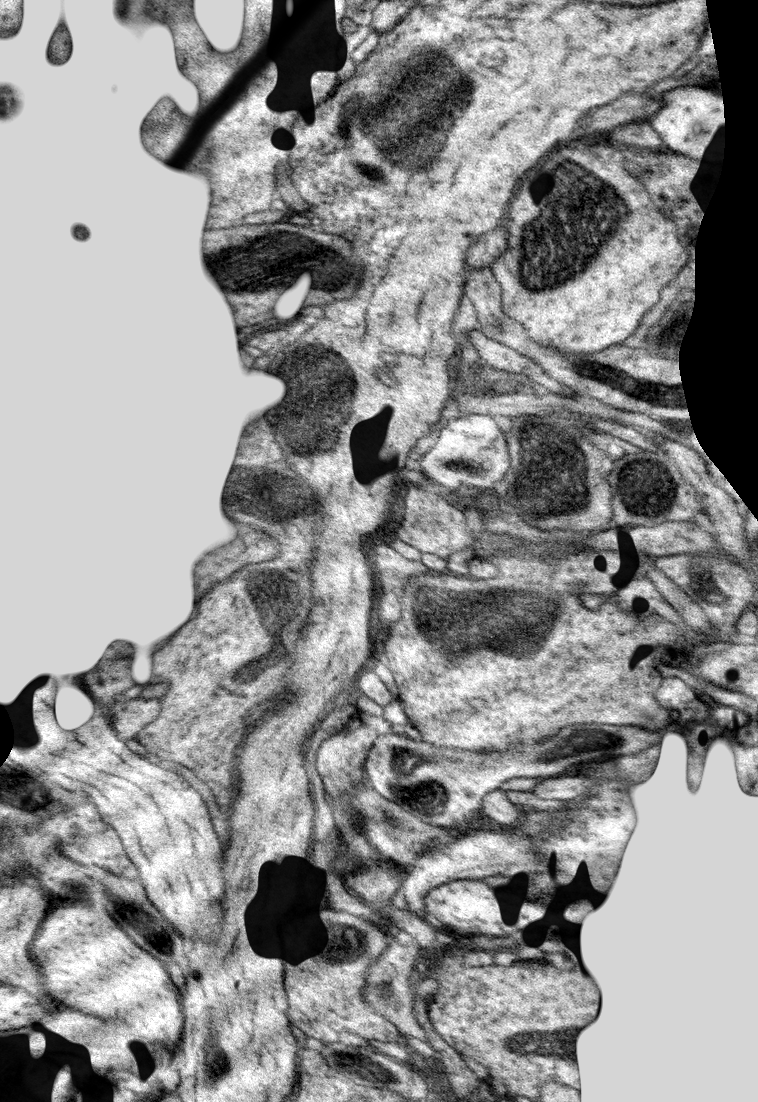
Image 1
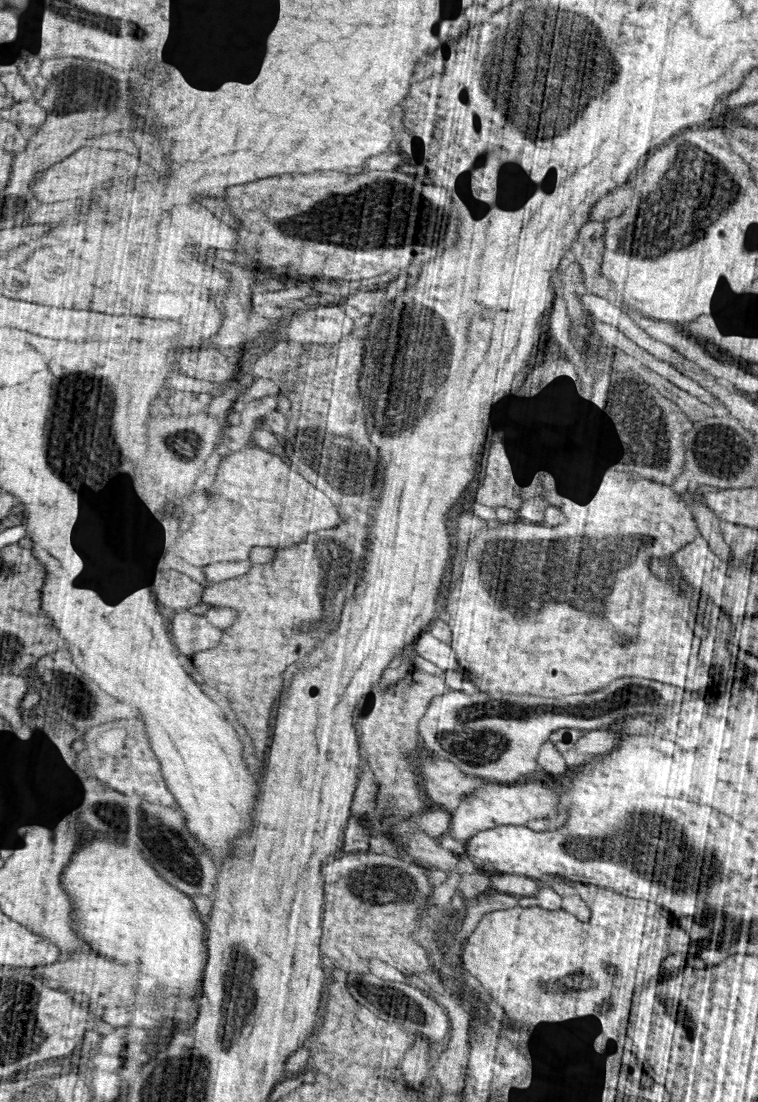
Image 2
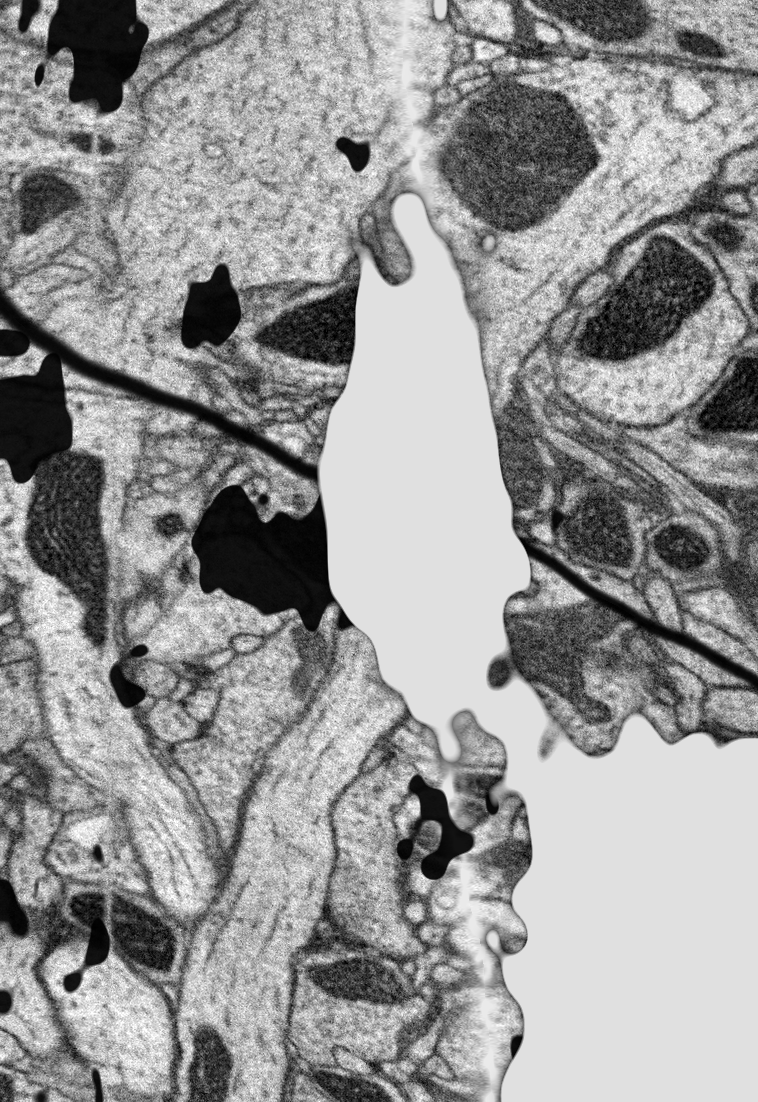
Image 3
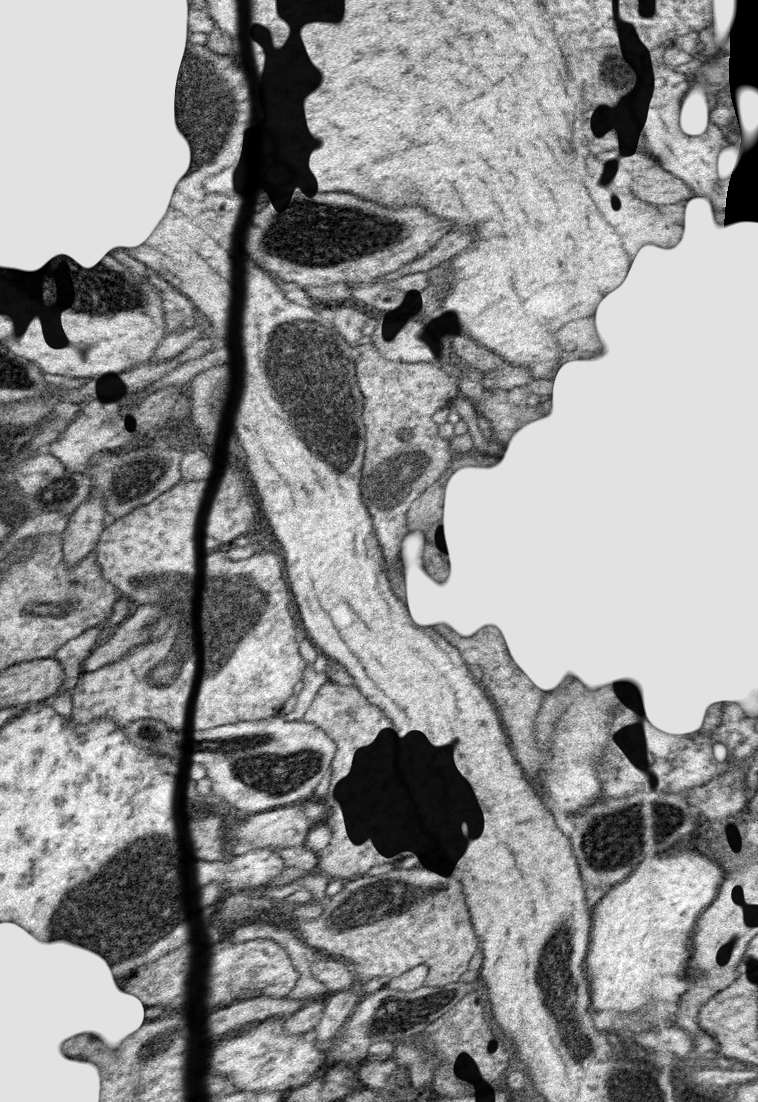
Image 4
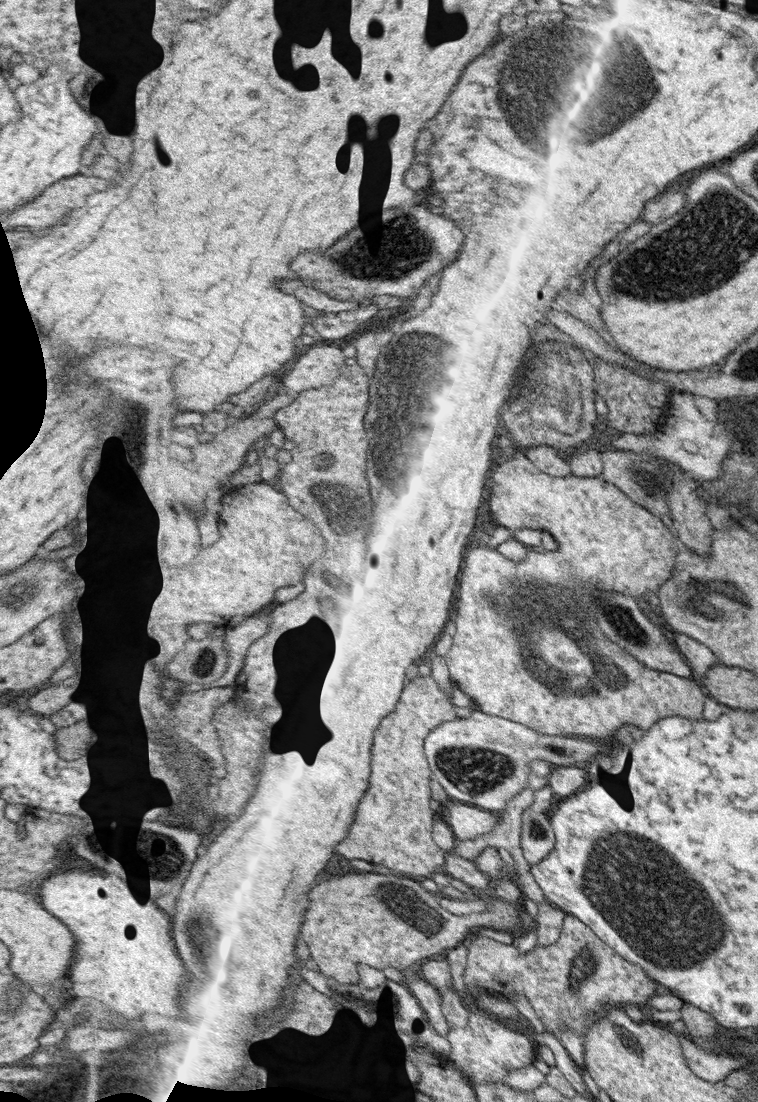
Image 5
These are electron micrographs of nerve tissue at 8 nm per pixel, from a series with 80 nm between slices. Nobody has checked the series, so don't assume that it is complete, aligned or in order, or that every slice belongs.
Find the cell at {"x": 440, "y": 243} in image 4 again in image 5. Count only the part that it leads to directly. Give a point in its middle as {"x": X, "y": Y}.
{"x": 310, "y": 297}

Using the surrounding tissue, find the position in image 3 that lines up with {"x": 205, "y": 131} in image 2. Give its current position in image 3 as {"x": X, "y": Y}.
{"x": 178, "y": 244}

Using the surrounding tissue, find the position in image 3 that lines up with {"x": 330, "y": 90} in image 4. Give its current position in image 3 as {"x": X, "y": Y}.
{"x": 312, "y": 181}

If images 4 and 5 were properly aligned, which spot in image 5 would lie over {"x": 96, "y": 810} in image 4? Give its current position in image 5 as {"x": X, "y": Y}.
{"x": 682, "y": 816}

